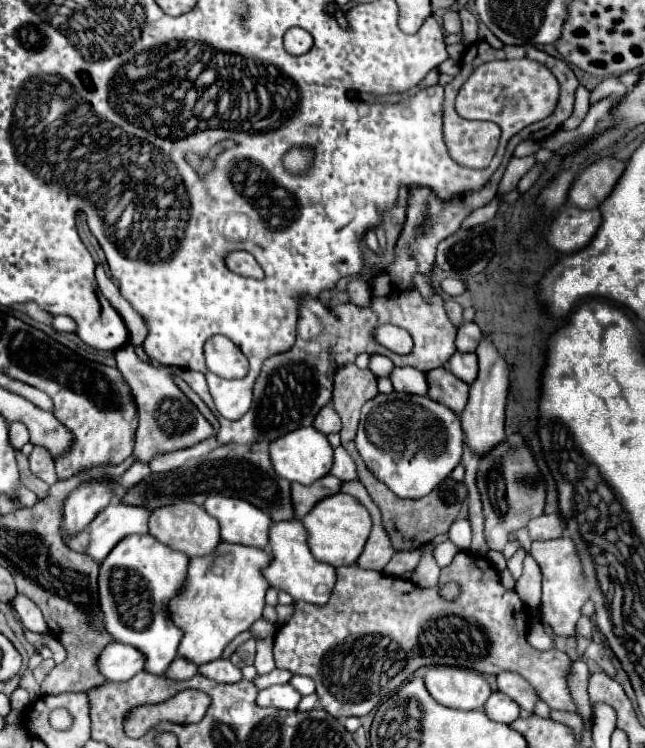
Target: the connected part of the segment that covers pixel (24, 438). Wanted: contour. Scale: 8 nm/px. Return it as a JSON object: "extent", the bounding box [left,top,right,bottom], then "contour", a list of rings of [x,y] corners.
{"extent":[9,423,29,449],"contour":[[[11,423],[9,425],[9,441],[15,449],[21,449],[29,441],[29,431],[23,423]]]}

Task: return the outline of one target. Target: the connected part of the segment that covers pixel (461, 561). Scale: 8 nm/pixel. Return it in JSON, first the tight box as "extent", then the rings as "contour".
{"extent":[273,553,575,717],"contour":[[[459,553],[451,565],[441,569],[439,583],[455,581],[461,585],[457,601],[447,603],[439,597],[437,587],[421,589],[401,577],[389,577],[381,571],[365,571],[357,565],[337,569],[337,585],[325,607],[315,607],[305,601],[293,603],[293,617],[279,627],[273,641],[273,657],[279,669],[287,669],[295,675],[307,675],[317,685],[321,707],[335,717],[363,717],[383,695],[389,697],[405,679],[423,665],[453,665],[475,669],[483,675],[497,675],[499,671],[517,671],[525,681],[535,687],[541,701],[551,709],[575,711],[567,691],[567,667],[571,659],[557,649],[537,651],[527,643],[527,629],[531,623],[527,605],[515,591],[501,587],[497,571],[485,557]]]}

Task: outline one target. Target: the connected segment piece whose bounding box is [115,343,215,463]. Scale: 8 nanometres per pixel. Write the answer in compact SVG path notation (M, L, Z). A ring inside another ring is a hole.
M131 343L121 347L115 353L115 359L117 359L119 371L123 373L125 381L131 387L131 393L139 409L139 427L137 427L137 441L135 441L135 451L133 451L135 461L151 463L151 459L159 453L187 449L215 435L211 423L199 413L199 409L175 385L171 367L167 365L155 367L149 361L139 359Z

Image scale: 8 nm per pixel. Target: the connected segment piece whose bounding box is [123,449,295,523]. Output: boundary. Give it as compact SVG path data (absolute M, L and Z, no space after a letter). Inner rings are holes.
M249 449L249 471L247 471L247 455L231 457L231 459L215 459L215 461L203 461L195 467L181 467L171 473L159 473L149 475L147 481L139 483L139 487L133 487L125 493L123 501L129 505L141 505L141 507L163 507L173 505L179 501L191 501L197 505L203 505L207 495L225 495L225 497L241 497L249 503L255 503L255 507L269 513L273 523L279 521L293 521L295 509L291 503L291 483L281 479L271 465L267 451Z

